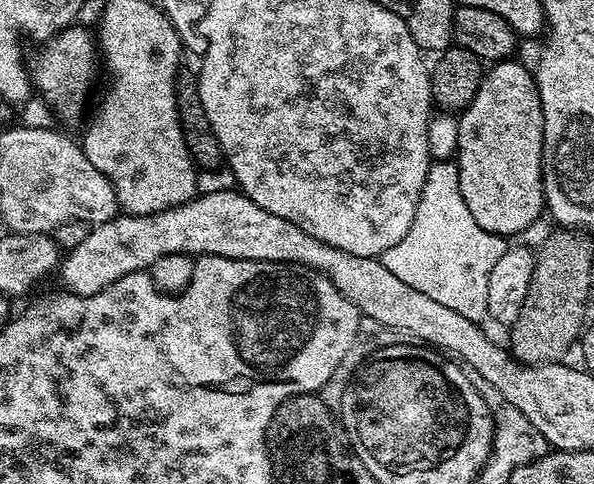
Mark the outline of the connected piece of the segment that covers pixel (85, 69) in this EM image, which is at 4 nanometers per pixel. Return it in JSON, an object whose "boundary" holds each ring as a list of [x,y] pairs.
{"boundary":[[[70,26],[60,29],[56,36],[44,41],[42,48],[45,49],[43,49],[34,60],[31,60],[31,84],[35,89],[36,95],[38,92],[38,94],[45,99],[46,106],[49,107],[63,123],[79,123],[78,125],[80,125],[83,117],[86,115],[85,103],[89,100],[89,91],[93,88],[93,79],[97,76],[97,68],[99,72],[99,60],[97,64],[97,52],[99,56],[99,48],[95,43],[94,33],[90,31],[90,29],[89,33],[87,29],[77,27],[78,26]]]}

